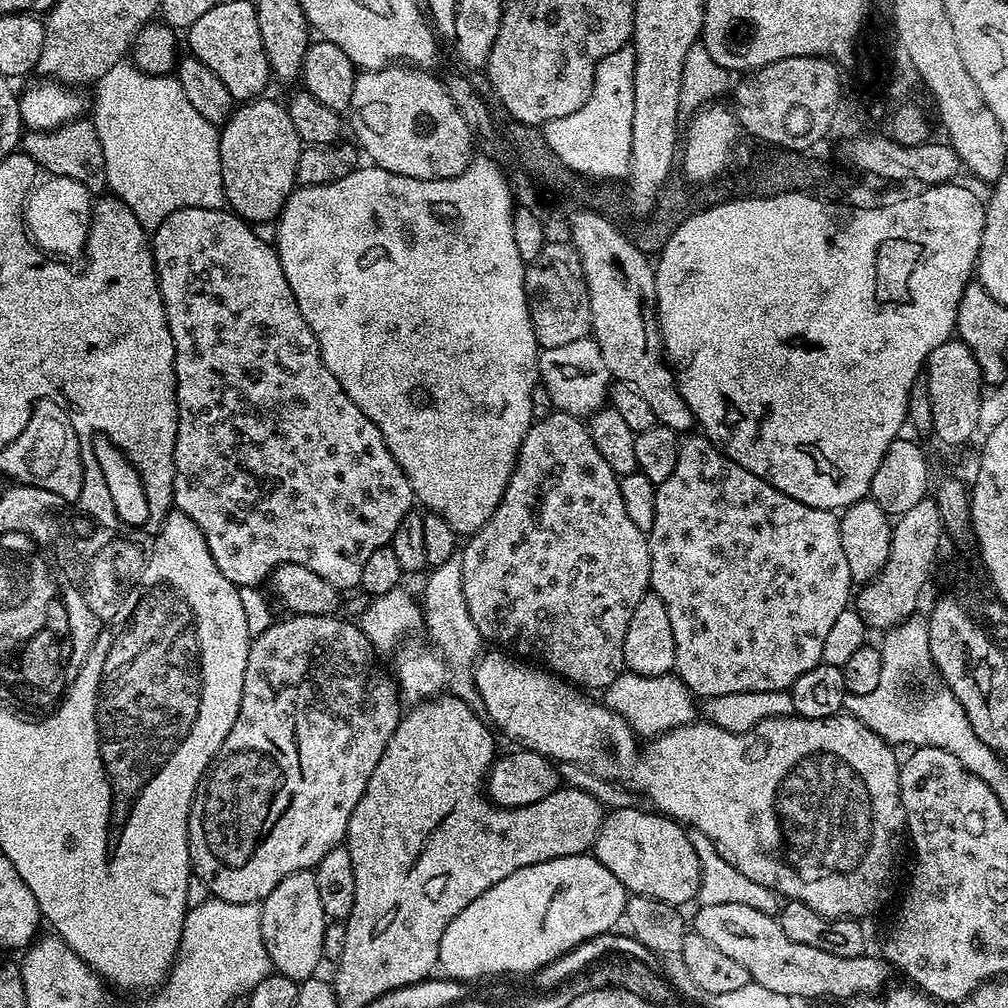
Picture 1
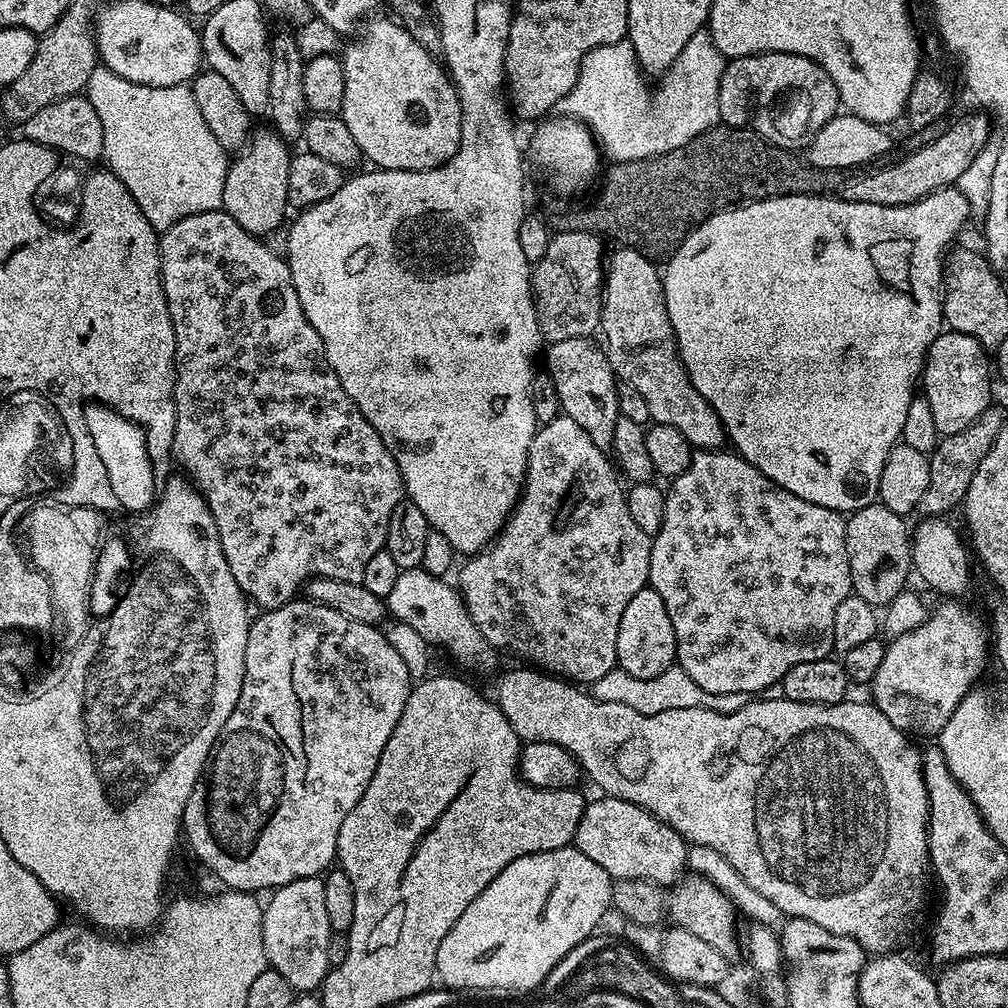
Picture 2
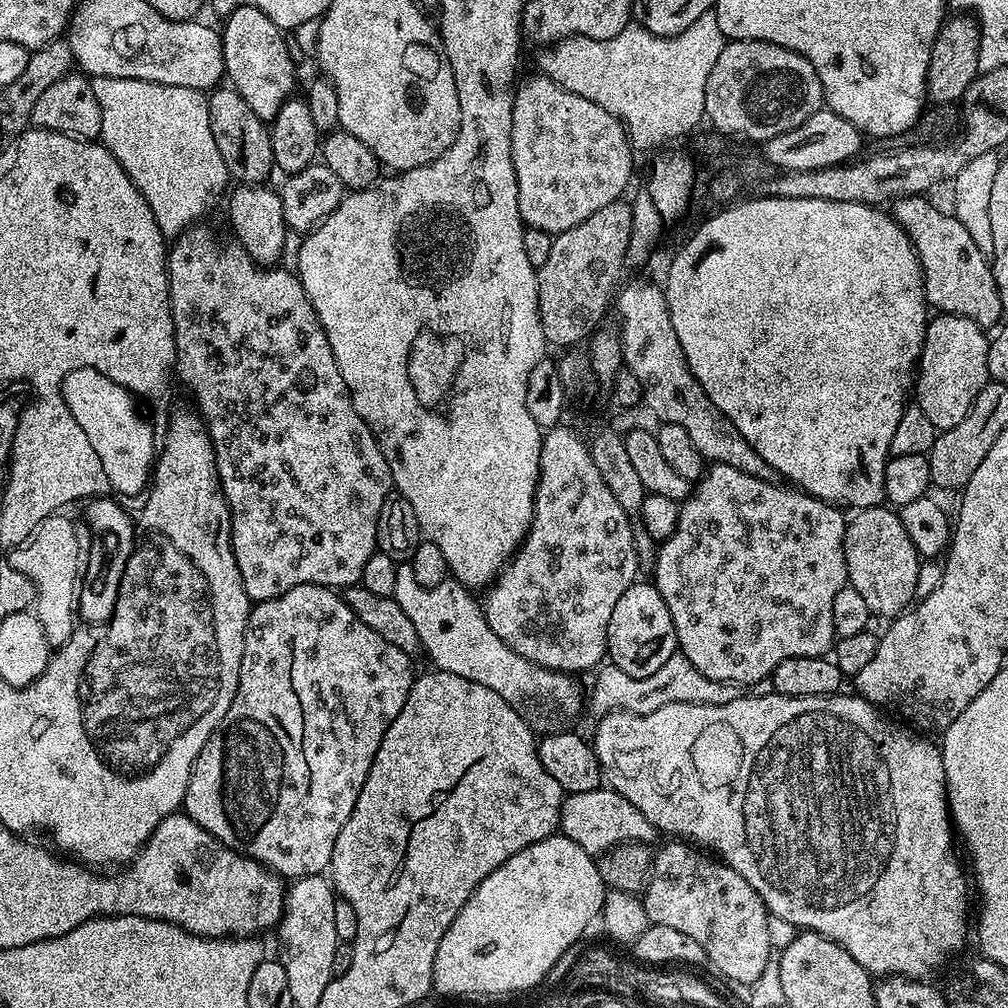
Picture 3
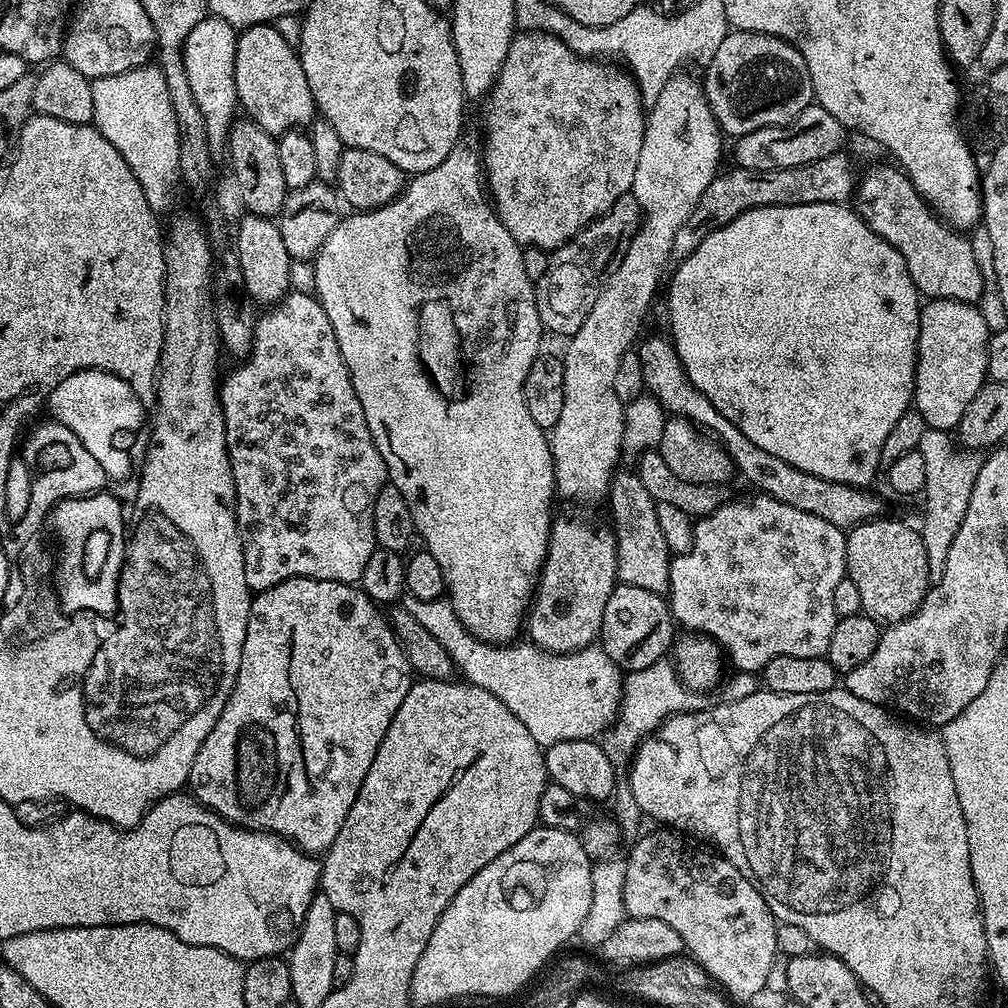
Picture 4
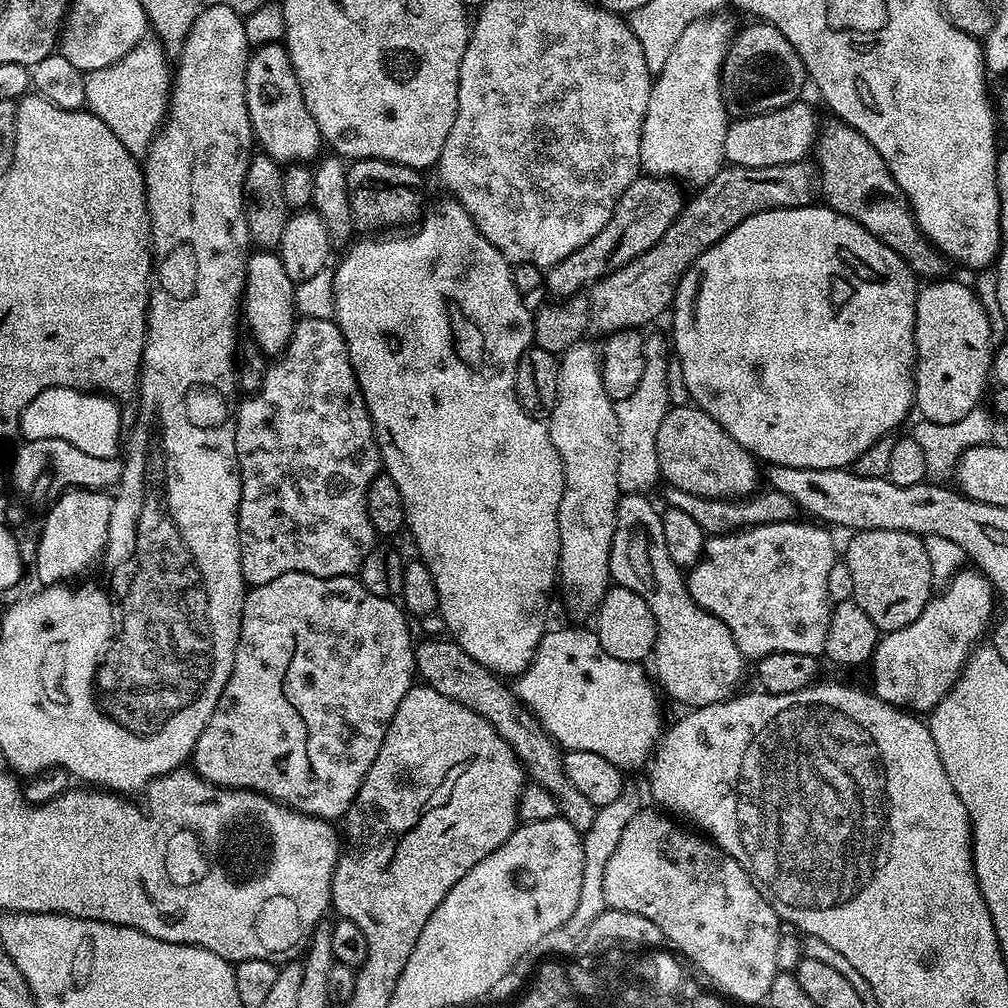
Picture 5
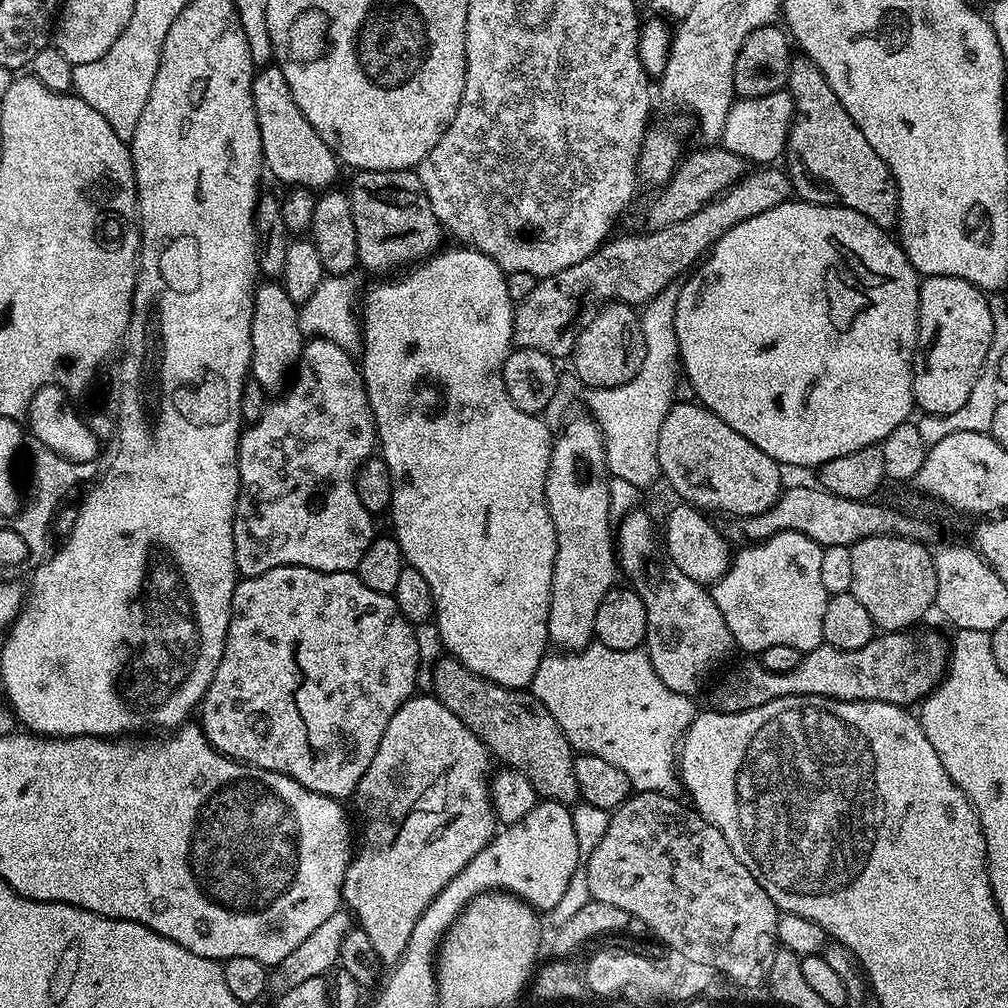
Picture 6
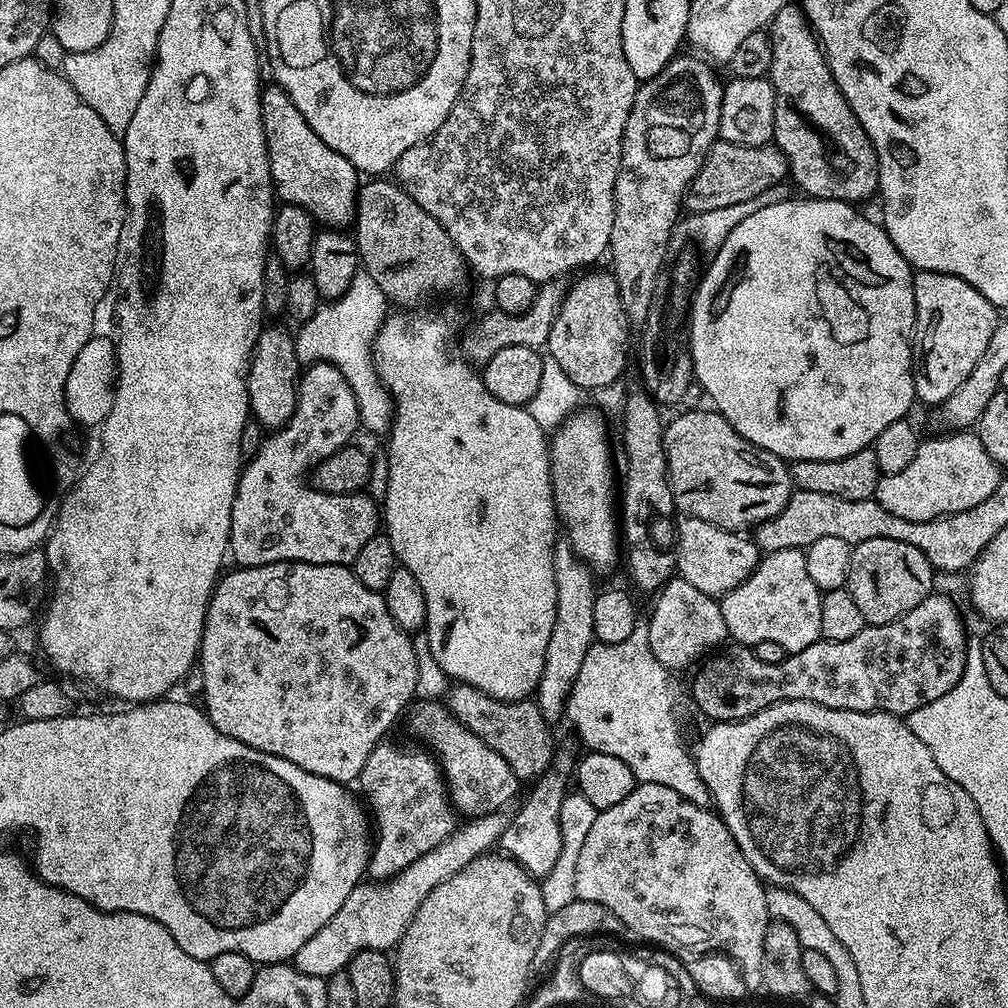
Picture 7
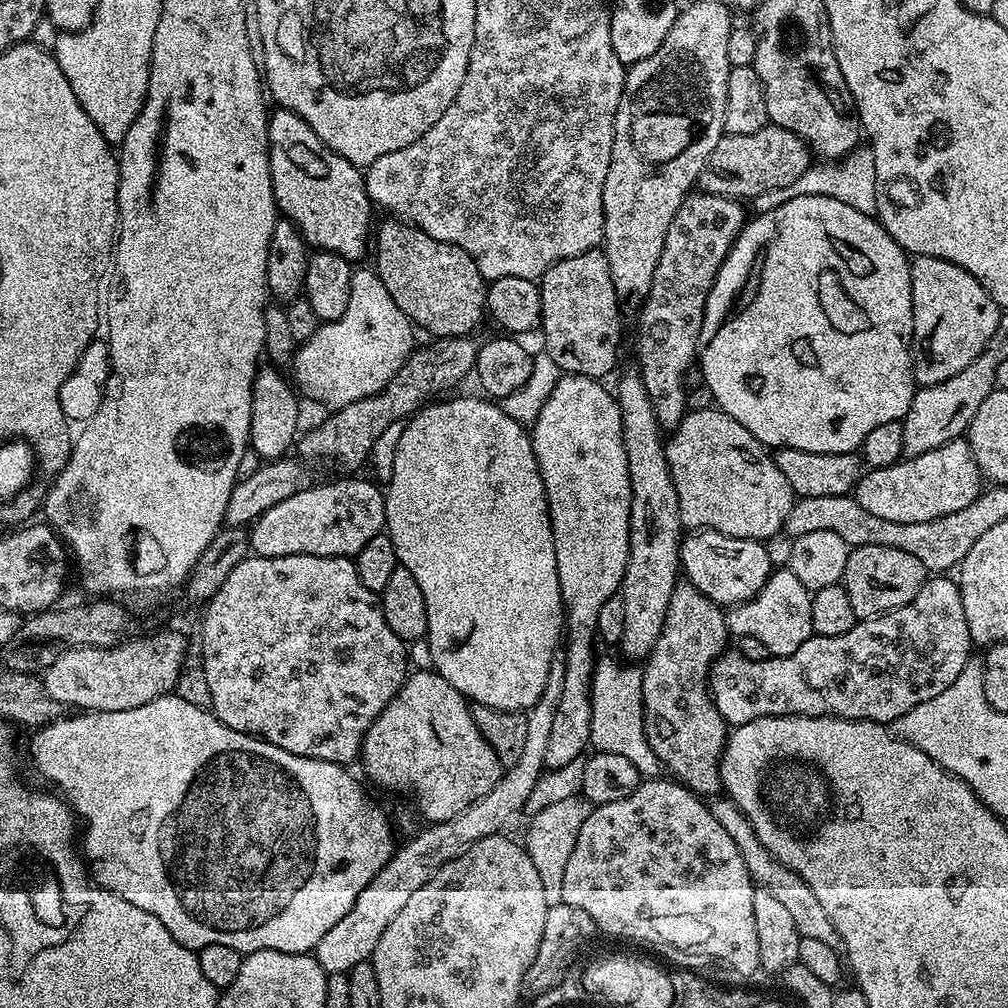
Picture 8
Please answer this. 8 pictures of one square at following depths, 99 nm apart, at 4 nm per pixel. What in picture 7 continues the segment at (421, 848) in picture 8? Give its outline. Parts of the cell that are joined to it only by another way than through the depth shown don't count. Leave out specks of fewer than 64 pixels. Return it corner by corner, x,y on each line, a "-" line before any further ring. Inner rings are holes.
564,542
557,543
556,546
554,578
556,579
554,630
550,630
550,646
546,646
544,677
534,693
536,705
550,722
556,722
559,716
561,719
565,715
568,696
578,678
578,670
582,670
582,658
586,658
586,650
594,642
594,602
598,591
598,585
592,581
594,579
592,569
-
503,811
491,812
485,816
474,816
467,821
468,825
457,827
446,842
434,846
418,862
410,862
410,866
401,868
394,876
383,882
361,882
354,890
350,890
350,898
342,902
338,914
313,934
306,941
302,950
294,957
295,971
307,976
329,977
336,972
345,971
354,954
362,950
378,950
388,952
399,944
406,926
414,918
418,906
436,886
442,886
446,878
458,874
462,866
468,866
474,858
491,853
499,845
502,834
506,830
509,817

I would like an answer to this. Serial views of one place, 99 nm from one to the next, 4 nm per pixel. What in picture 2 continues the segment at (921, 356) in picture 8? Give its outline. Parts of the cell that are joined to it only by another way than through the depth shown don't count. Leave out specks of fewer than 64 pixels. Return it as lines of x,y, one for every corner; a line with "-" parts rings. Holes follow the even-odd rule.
944,330
934,338
924,359
922,395
926,402
930,402
934,426
938,426
941,437
966,430
978,414
990,407
988,395
992,392
992,384
988,381
988,372
990,376
989,353
974,338
970,338
970,334

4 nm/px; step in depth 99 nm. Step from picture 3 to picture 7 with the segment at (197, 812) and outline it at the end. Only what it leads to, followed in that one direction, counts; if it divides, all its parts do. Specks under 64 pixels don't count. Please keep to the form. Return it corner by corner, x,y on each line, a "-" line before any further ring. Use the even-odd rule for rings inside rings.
287,560
253,568
236,566
233,569
233,572
225,571
216,581
216,588
212,591
208,603
204,638
200,643
198,672
200,668
200,676
204,679
202,707
208,713
210,722
215,728
222,730
222,734
246,746
254,746
254,750
286,758
286,762
294,762
294,766
302,766
302,770
310,774
330,778
345,786
351,785
351,780
352,783
359,781
362,766
366,766
366,758
370,758
376,745
387,737
384,735
391,730
392,723
400,715
403,717
406,709
413,703
412,695
415,694
416,683
420,680
420,664
416,661
416,648
412,645
413,637
403,632
394,622
394,618
390,618
390,610
383,595
362,586
362,582
358,582
351,567
343,564
307,564

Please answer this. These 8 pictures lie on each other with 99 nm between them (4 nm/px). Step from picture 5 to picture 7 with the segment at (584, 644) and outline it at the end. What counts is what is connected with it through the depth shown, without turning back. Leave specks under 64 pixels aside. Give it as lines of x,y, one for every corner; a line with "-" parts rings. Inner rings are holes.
637,626
634,634
626,638
626,642
593,642
586,650
586,658
582,658
582,670
578,670
578,678
568,696
566,720
572,723
577,738
585,744
583,747
587,751
619,758
621,762
626,762
626,766
630,766
630,774
634,774
637,782
667,786
688,802
709,809
713,805
712,796
706,782
698,774
693,755
689,749
687,752
684,748
676,688
668,676
671,676
669,669
665,668
651,650
647,627

